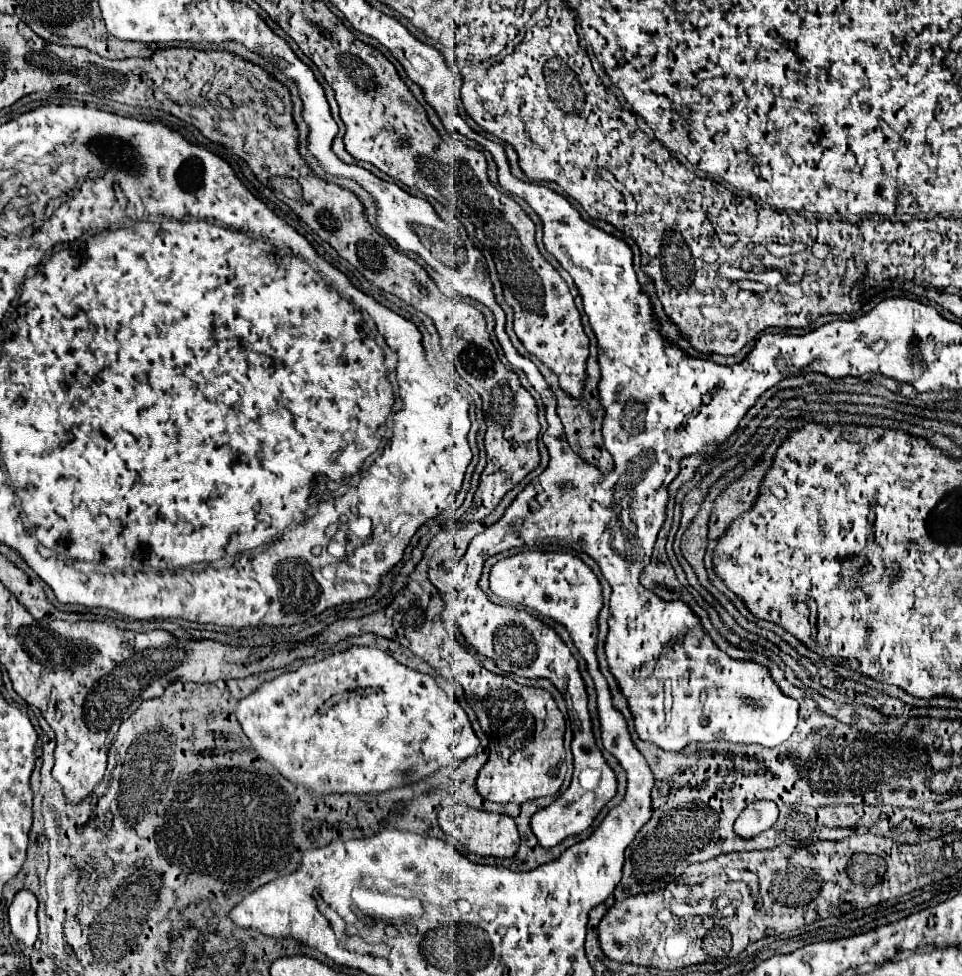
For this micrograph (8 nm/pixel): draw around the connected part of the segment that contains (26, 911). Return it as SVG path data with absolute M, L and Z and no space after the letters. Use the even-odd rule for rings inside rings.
M18 891L10 909L10 929L16 939L20 939L26 947L32 947L38 939L38 919L36 919L36 895L32 891Z

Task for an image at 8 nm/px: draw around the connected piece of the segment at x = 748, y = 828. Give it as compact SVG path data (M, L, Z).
M754 801L750 803L736 819L734 831L742 839L752 839L762 831L770 829L778 819L778 807L772 801Z

